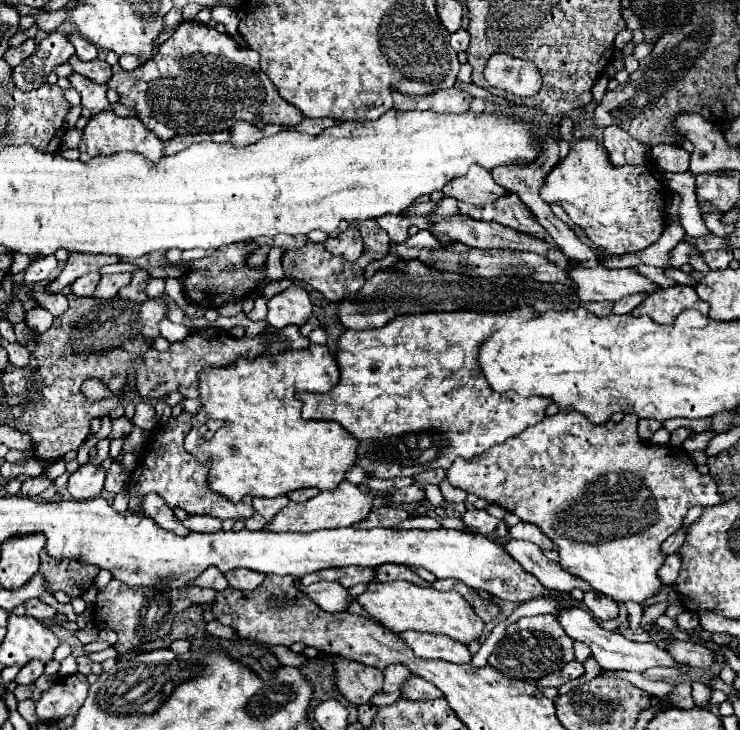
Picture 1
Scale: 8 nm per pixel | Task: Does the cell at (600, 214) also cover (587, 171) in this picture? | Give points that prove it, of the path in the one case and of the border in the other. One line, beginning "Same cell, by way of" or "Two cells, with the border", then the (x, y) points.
Same cell, by way of (593, 194)

